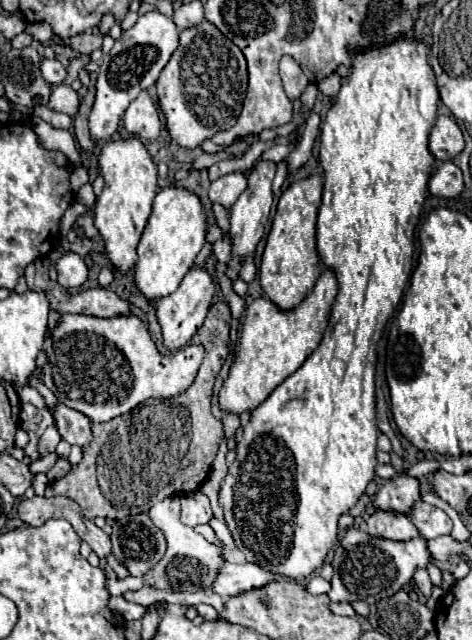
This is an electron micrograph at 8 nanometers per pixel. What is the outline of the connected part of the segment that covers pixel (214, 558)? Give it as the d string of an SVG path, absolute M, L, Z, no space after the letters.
M169 496L163 502L155 504L149 510L149 518L165 534L167 552L159 560L159 564L147 572L145 584L151 588L165 590L165 592L197 592L197 590L211 592L213 582L219 574L219 566L223 566L225 562L225 548L207 542L201 534L197 534L193 528L185 526L179 520L179 498L177 496Z

